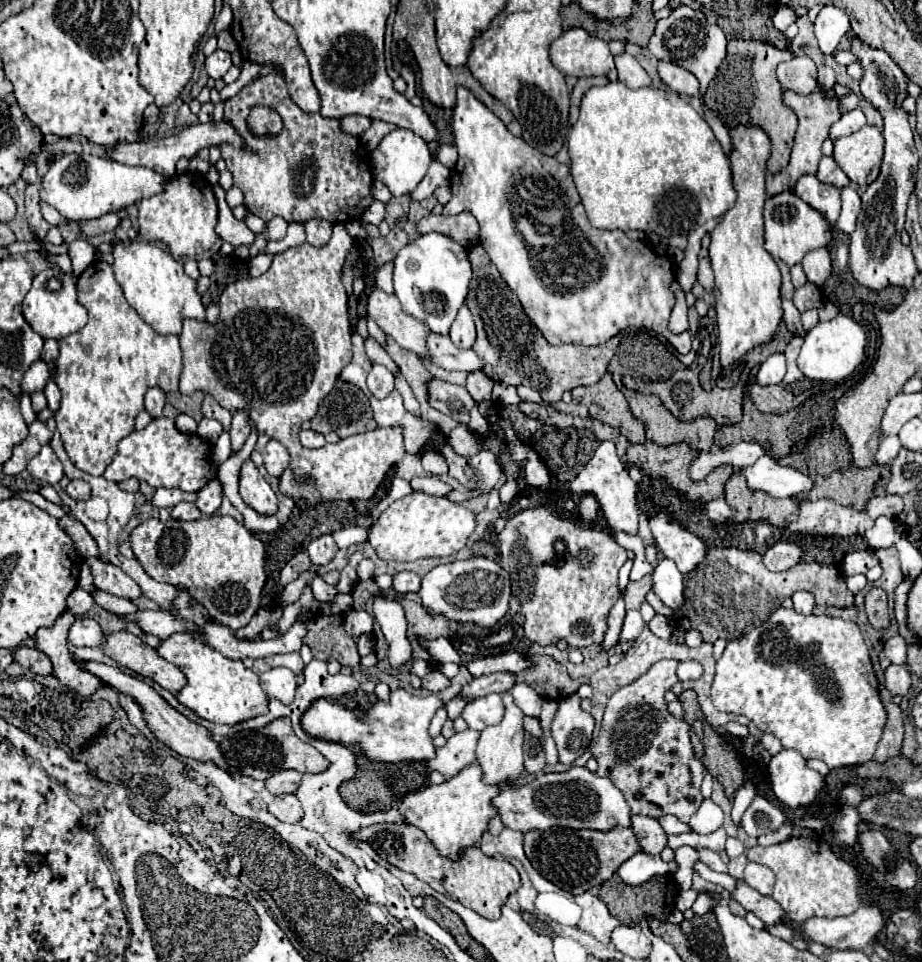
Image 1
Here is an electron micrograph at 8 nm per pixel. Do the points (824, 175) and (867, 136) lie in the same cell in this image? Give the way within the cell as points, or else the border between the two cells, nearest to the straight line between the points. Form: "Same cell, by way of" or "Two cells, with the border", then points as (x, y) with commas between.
Two cells, with the border (833, 156), (834, 161), (838, 163), (840, 169), (842, 169), (842, 171), (846, 173), (846, 175), (850, 178), (851, 182)

